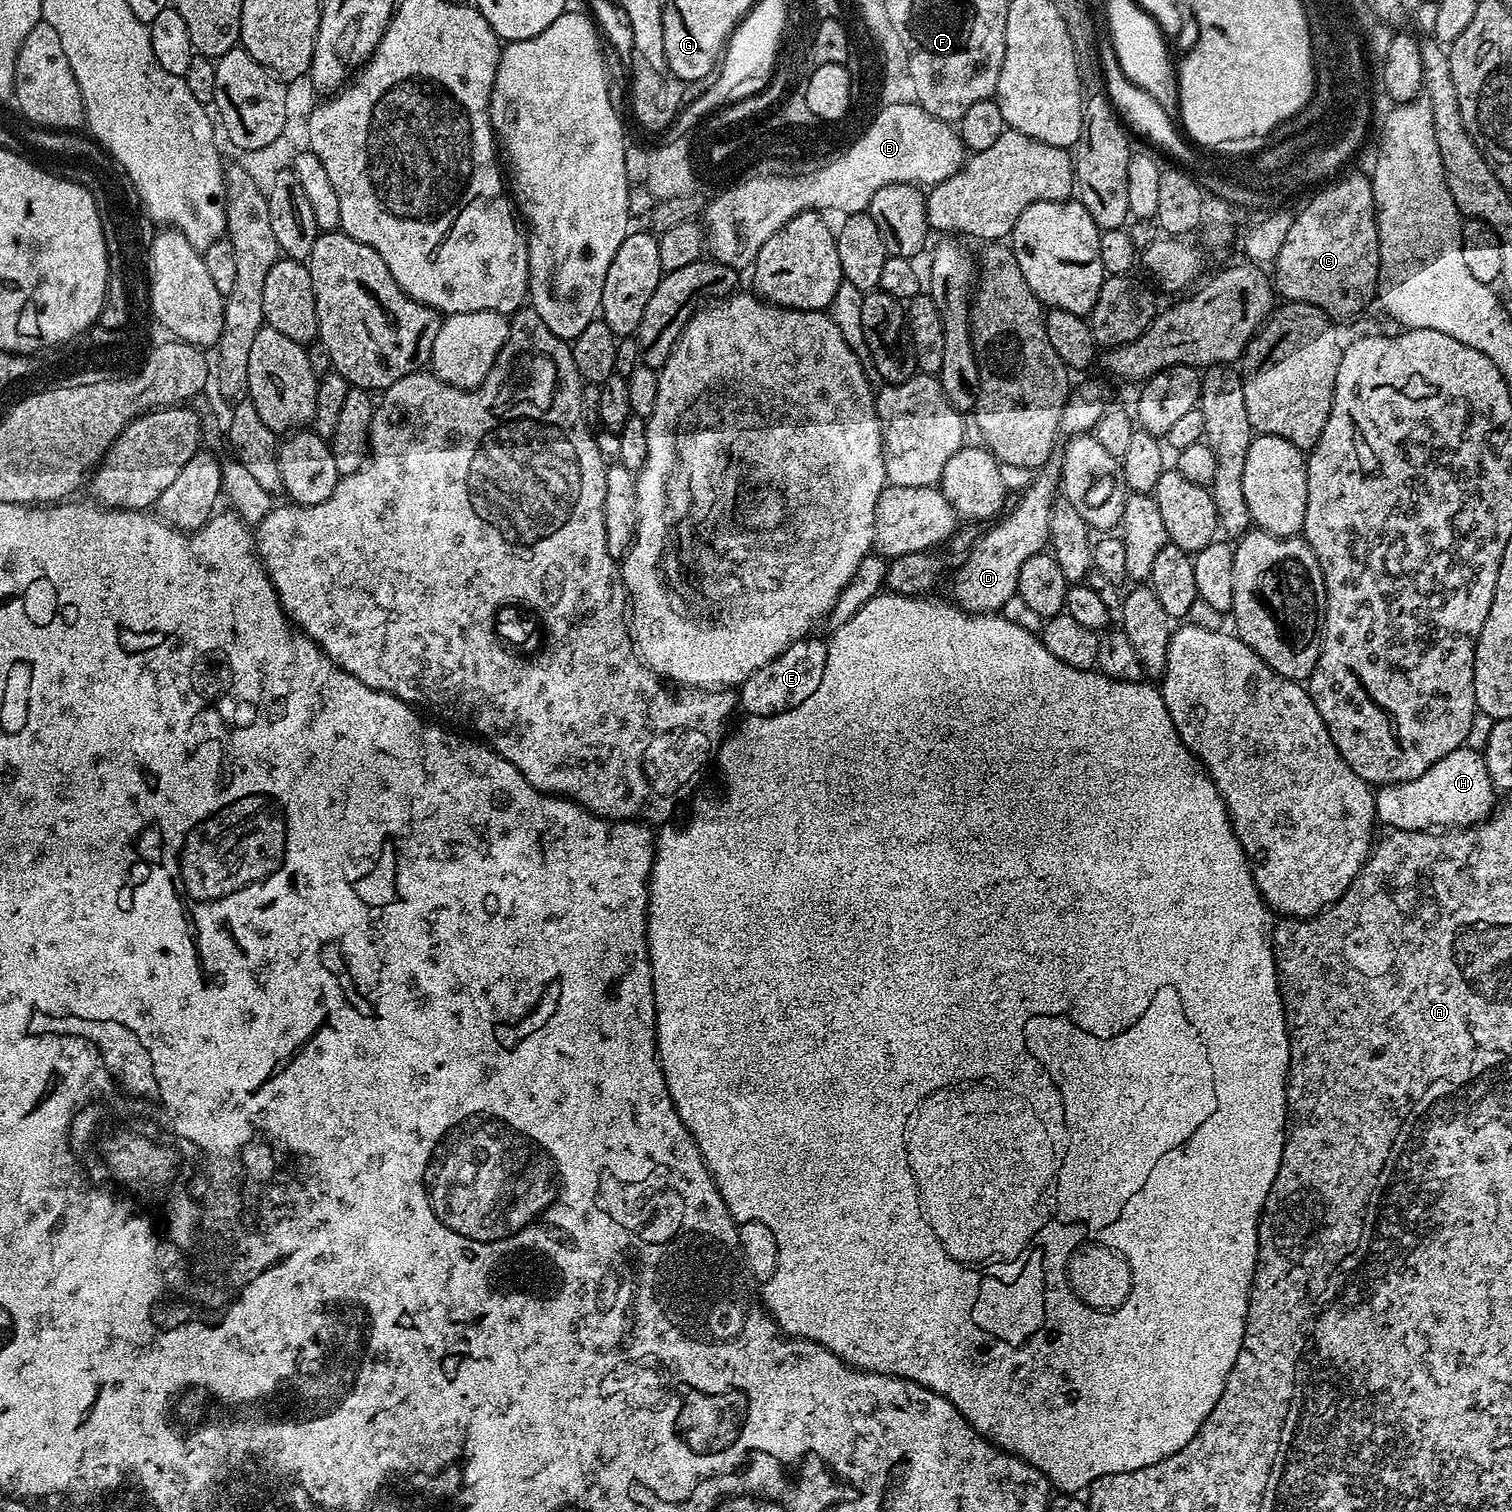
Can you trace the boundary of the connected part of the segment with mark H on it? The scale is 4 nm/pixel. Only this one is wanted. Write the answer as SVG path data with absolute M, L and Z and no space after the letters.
M1467 746L1455 748L1446 758L1438 758L1426 774L1401 784L1386 784L1375 789L1376 819L1381 825L1389 824L1389 829L1397 832L1422 832L1428 829L1436 830L1467 830L1473 824L1487 820L1497 807L1497 793L1492 787L1492 779L1486 770L1483 755Z

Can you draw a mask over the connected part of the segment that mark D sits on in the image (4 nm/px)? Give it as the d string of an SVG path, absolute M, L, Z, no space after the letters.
M1048 466L1037 471L1028 487L1020 492L1020 501L1010 509L1008 517L1005 520L997 519L963 557L964 565L952 576L951 599L957 606L967 608L971 613L999 613L1011 602L1012 596L1014 600L1022 562L1045 551L1049 543L1051 506L1057 495L1057 469Z

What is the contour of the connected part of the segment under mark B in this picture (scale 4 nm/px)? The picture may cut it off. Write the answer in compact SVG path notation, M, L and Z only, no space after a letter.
M895 107L894 110L884 112L884 115L879 119L875 127L871 128L860 143L856 144L855 148L849 152L847 159L840 160L837 164L832 164L829 169L824 169L823 172L817 172L817 176L804 177L803 180L799 178L783 178L783 179L765 179L765 180L751 180L751 183L746 183L743 187L736 188L736 191L728 193L728 195L715 199L713 204L708 204L705 207L703 223L706 225L706 248L710 253L711 259L716 260L720 264L725 264L737 270L751 269L756 262L756 255L758 250L762 250L762 246L766 246L766 242L770 238L774 238L774 234L778 230L782 230L782 226L786 226L786 222L790 222L790 218L794 218L803 212L811 212L813 210L825 210L824 208L833 208L839 214L851 214L854 212L863 212L868 207L868 203L872 201L874 194L878 194L878 190L882 190L882 186L890 186L891 184L915 184L917 186L931 186L942 182L946 178L950 178L950 174L954 174L958 169L964 167L966 159L966 149L960 140L959 131L949 121L939 120L930 115L926 109L919 112L916 108L909 107Z

